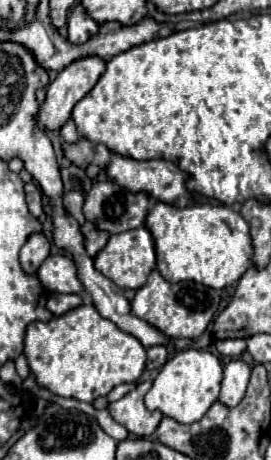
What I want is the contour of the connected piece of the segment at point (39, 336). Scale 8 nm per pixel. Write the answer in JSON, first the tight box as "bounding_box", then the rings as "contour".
{"bounding_box":[23,304,147,404],"contour":[[[85,304],[49,322],[31,322],[25,332],[23,354],[41,388],[51,390],[55,396],[89,404],[99,396],[107,396],[117,384],[137,382],[147,360],[147,352],[135,336],[105,320],[95,306]]]}

